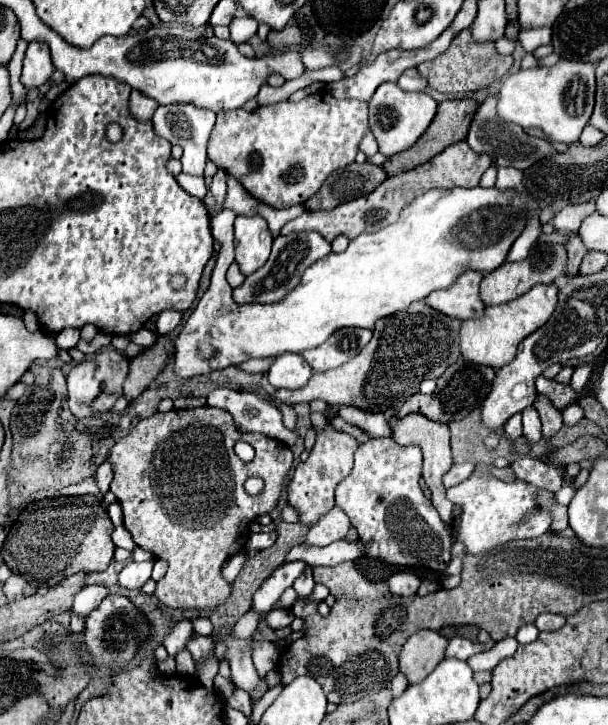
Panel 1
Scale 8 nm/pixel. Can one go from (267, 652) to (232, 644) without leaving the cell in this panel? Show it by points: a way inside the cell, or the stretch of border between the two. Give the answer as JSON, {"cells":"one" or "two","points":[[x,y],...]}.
{"cells":"two","points":[[252,639],[250,644],[251,657],[262,682]]}

